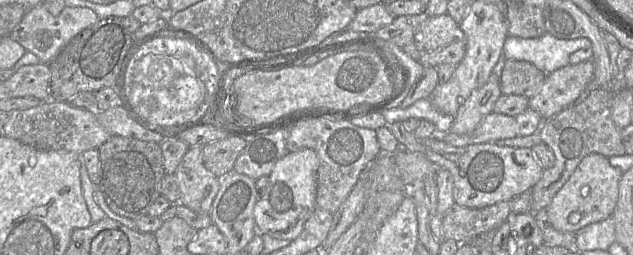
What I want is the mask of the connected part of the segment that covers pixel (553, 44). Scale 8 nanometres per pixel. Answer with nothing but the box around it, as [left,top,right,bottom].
[502,33,591,74]

